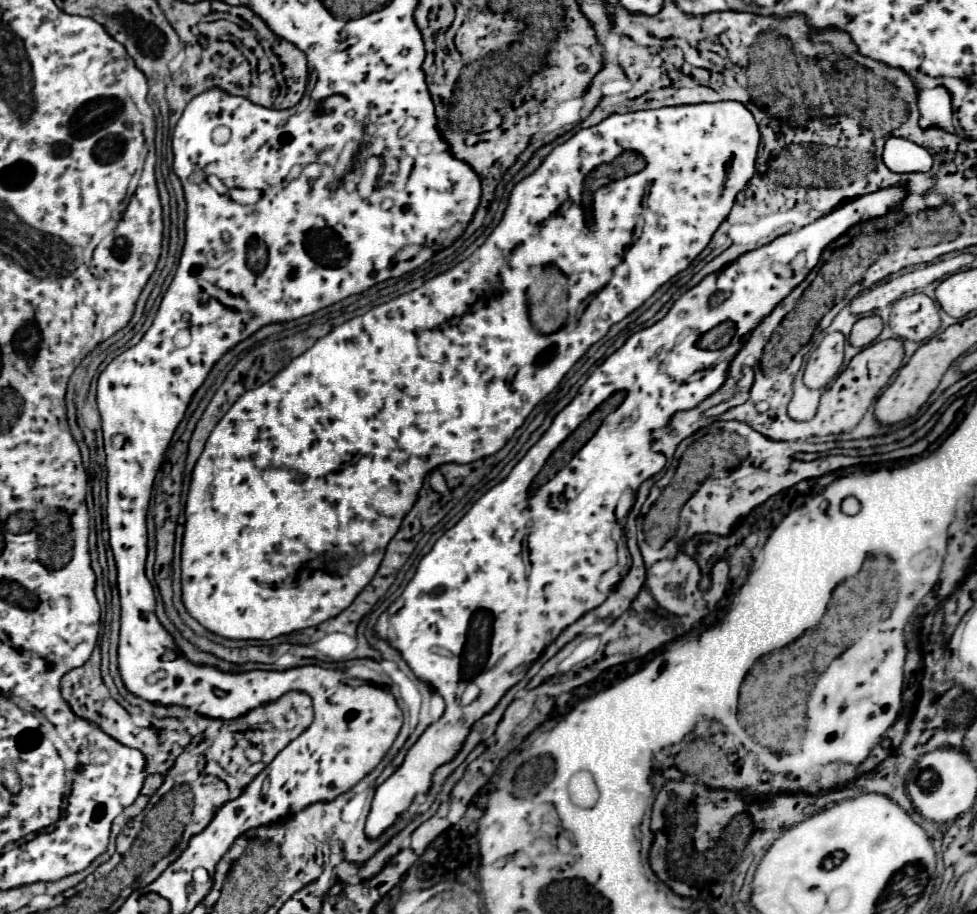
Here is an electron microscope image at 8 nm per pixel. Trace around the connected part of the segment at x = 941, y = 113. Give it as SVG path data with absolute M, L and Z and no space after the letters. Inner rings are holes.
M944 86L936 88L922 88L918 94L918 108L920 108L920 126L940 126L948 132L956 132L952 120L952 100L950 92Z

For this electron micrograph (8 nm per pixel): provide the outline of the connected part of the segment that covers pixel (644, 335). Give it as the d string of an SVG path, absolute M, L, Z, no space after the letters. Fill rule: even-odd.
M902 186L860 196L852 202L846 202L844 206L838 206L836 210L814 220L812 224L796 232L778 236L770 244L746 252L734 262L726 264L724 268L704 276L694 288L686 290L672 304L672 308L662 320L658 320L650 328L632 334L614 354L610 354L602 362L602 366L598 366L590 374L590 378L582 384L576 398L558 412L558 416L552 420L544 436L510 470L508 478L502 480L498 486L490 488L462 516L462 520L454 528L450 528L438 538L434 548L420 560L414 578L402 592L402 598L406 600L404 608L396 612L392 618L388 618L388 614L382 614L376 624L376 634L388 640L396 650L400 650L402 658L408 662L412 672L420 680L428 682L444 698L446 710L442 718L432 722L424 730L424 734L412 744L400 768L376 788L372 808L366 820L368 838L380 836L390 824L396 822L398 814L412 804L418 792L426 792L430 788L432 772L456 756L472 724L484 714L488 714L508 688L512 688L516 682L524 678L532 662L546 648L548 644L546 636L554 640L566 626L570 626L582 614L604 602L604 596L596 588L596 584L600 576L608 570L608 566L616 564L618 542L612 540L612 528L620 524L622 540L626 542L624 522L620 522L620 514L628 514L628 510L632 508L640 482L658 474L666 462L666 458L660 452L650 450L652 432L662 426L662 422L666 420L666 412L670 420L670 416L676 414L678 410L692 408L702 400L706 400L708 396L712 396L724 384L728 364L740 352L752 328L758 326L758 322L792 288L796 288L806 278L806 274L818 264L822 250L840 234L844 234L850 226L864 222L868 218L882 216L892 208L898 208L904 196L906 192ZM726 320L732 320L736 324L736 334L730 340L730 344L722 350L700 350L696 346L698 338L716 324ZM588 418L596 420L598 428L588 436L588 440L578 450L570 454L568 460L558 462L560 458L556 458L556 450L560 450L560 446L564 446L566 440L574 434L574 430ZM632 432L638 438L628 438L628 434ZM548 496L562 498L564 502L562 508L560 510L548 508L546 506ZM524 536L528 536L528 550L530 550L528 570L522 562ZM498 620L500 620L500 630L492 632L492 622ZM470 680L480 688L480 694L472 704L460 706L460 696Z

